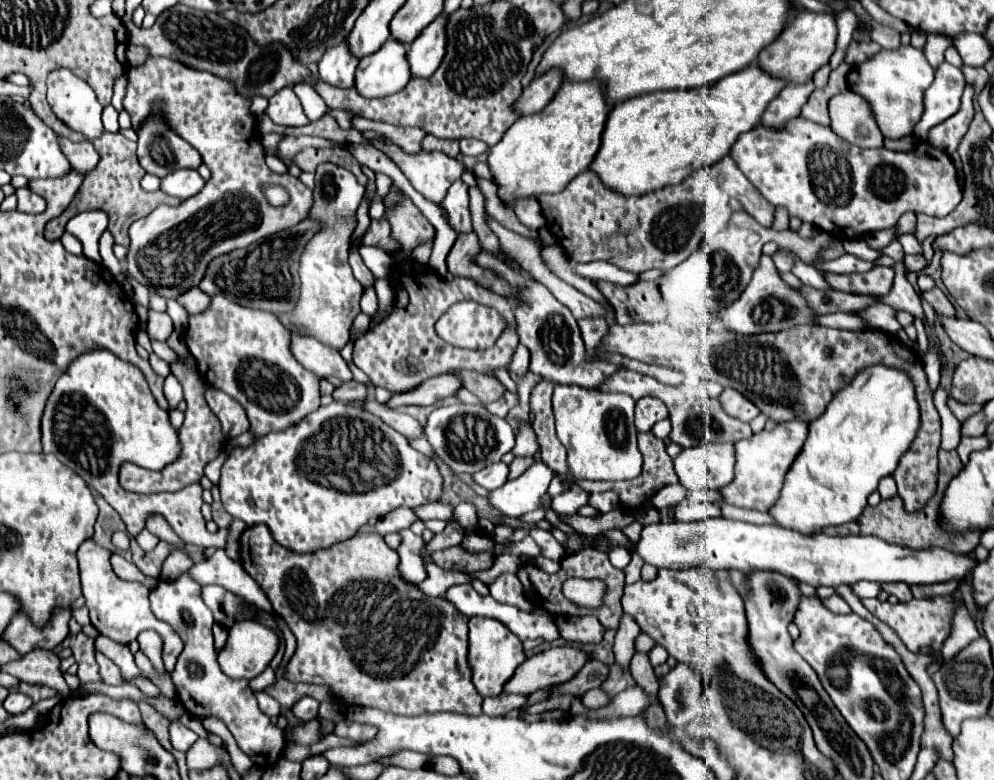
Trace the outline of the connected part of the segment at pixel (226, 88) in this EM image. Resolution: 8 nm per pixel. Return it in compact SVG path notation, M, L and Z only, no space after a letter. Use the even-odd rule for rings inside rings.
M155 57L155 59L147 59L139 67L129 69L129 85L127 85L127 95L125 95L123 107L131 115L133 129L137 129L139 123L143 123L143 119L149 115L151 103L155 99L163 99L165 117L167 117L169 125L175 129L177 135L181 135L187 143L191 143L191 147L195 147L201 153L203 163L211 169L211 179L207 181L205 189L197 197L189 197L177 207L161 205L155 211L151 211L147 217L137 219L129 227L131 245L129 245L129 253L127 253L127 271L139 283L147 285L151 293L163 295L165 299L175 299L179 293L199 285L201 277L205 275L207 263L211 259L215 259L223 253L229 253L237 247L247 247L267 235L273 235L287 227L297 225L301 219L305 219L313 199L311 199L311 189L305 187L297 177L293 177L289 173L285 173L285 175L273 173L265 165L257 119L253 115L249 115L251 101L241 97L229 81L219 79L207 71L191 69L173 59ZM265 183L277 183L279 187L285 187L289 193L289 203L285 207L269 207L269 203L265 203L265 195L261 195L261 187L265 187Z

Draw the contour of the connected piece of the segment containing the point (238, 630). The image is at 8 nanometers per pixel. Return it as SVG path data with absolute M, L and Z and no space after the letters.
M253 621L235 623L229 629L227 643L219 651L221 671L225 671L225 675L231 679L253 679L271 663L271 659L277 651L277 645L279 645L279 639L269 627L265 627L261 623L253 623Z

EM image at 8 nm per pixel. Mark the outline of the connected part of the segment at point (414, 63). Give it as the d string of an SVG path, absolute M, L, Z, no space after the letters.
M441 13L411 43L411 47L407 51L407 61L409 61L413 77L429 79L437 71L437 67L445 55L445 23L447 23L447 15Z

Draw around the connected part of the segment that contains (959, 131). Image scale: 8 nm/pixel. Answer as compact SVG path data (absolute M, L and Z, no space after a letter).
M967 87L963 97L961 97L959 111L953 117L949 117L947 121L943 121L941 125L933 127L929 131L927 141L933 147L943 149L943 151L947 151L951 155L951 153L957 151L963 135L967 133L967 127L969 127L971 119L973 119L973 89Z

